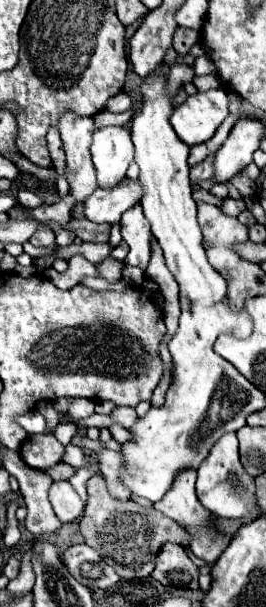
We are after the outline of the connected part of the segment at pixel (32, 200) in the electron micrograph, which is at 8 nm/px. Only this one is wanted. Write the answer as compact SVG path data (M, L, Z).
M27 189L19 190L17 201L18 204L23 205L23 207L29 207L29 209L43 205L41 198L36 193Z

